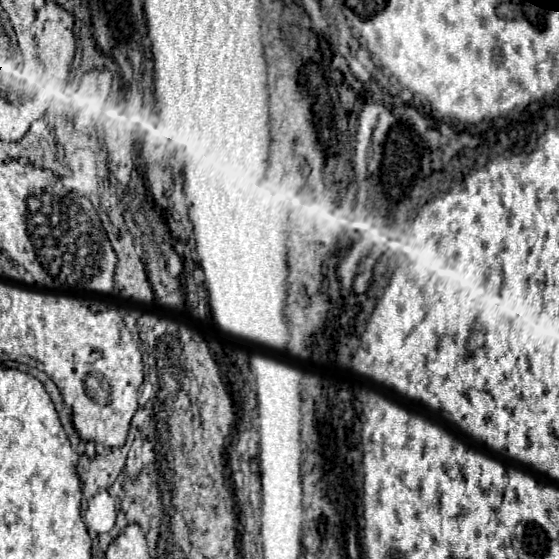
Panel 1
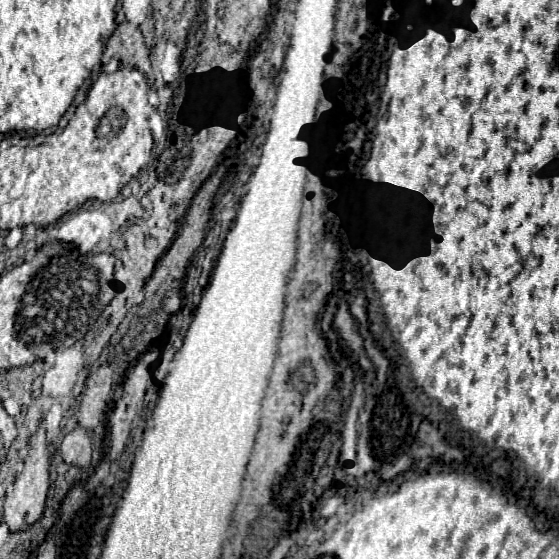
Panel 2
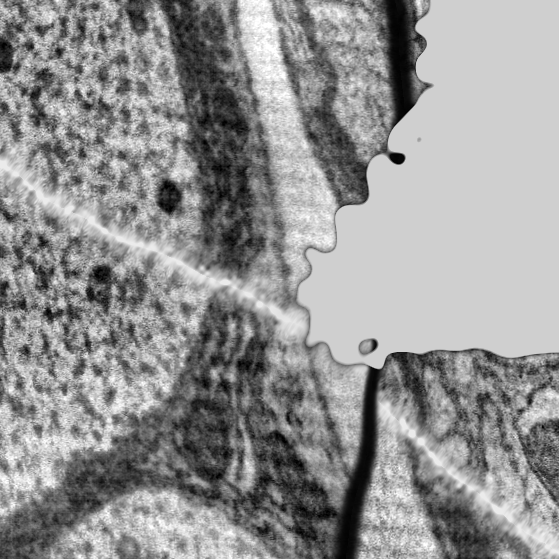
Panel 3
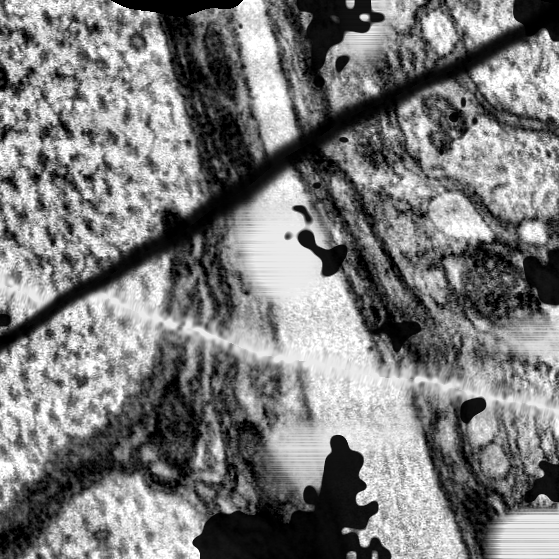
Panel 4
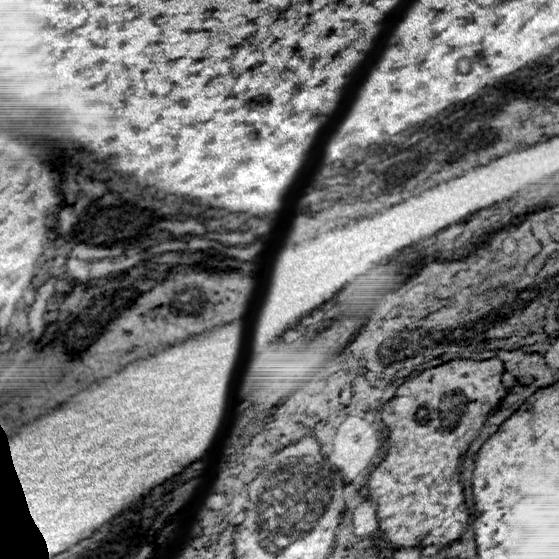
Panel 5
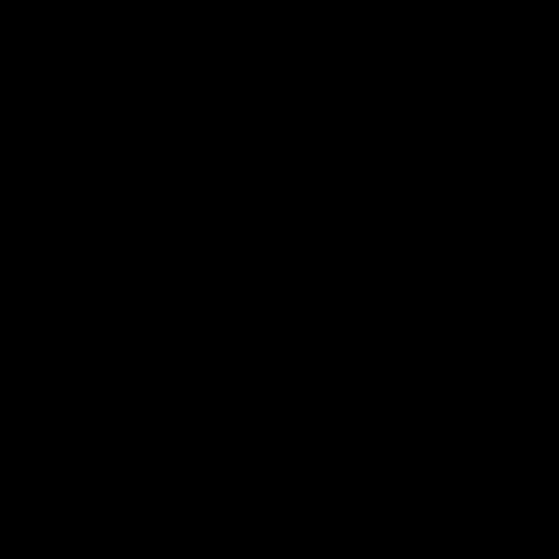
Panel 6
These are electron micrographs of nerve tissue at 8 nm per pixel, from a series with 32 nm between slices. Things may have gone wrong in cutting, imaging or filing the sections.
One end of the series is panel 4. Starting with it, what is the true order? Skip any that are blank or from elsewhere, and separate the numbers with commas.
4, 5, 3, 1, 2

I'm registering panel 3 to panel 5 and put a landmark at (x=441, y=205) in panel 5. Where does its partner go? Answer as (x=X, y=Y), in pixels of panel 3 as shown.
(x=272, y=83)

